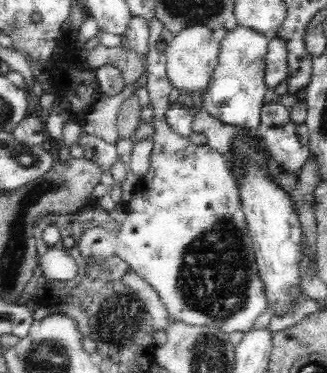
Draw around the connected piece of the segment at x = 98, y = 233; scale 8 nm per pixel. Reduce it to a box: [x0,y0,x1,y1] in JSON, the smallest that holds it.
[79,16,267,334]

